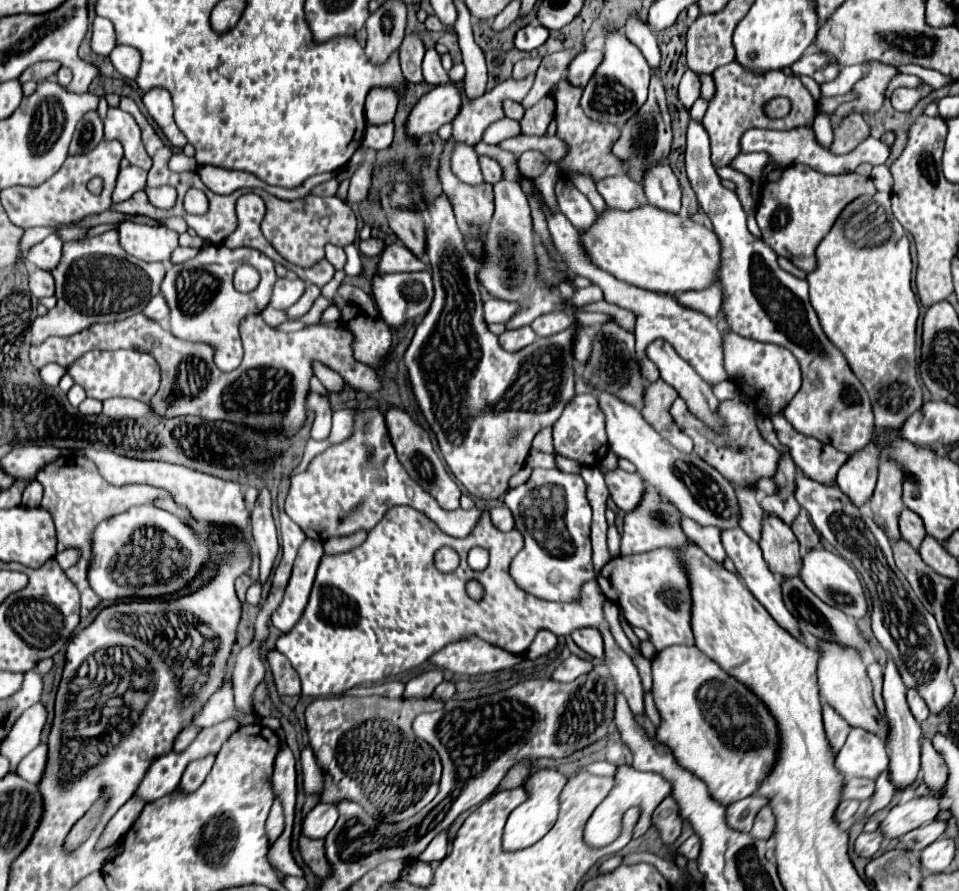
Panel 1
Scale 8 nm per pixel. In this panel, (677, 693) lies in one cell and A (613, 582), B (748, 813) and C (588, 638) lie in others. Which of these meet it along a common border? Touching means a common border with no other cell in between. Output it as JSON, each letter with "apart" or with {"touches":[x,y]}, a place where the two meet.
{"A":{"touches":[675,645]},"B":{"touches":[739,800]},"C":"apart"}

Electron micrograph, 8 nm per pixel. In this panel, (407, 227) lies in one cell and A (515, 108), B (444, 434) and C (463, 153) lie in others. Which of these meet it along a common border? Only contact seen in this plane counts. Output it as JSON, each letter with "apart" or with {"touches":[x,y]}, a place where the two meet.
{"A":"apart","B":{"touches":[425,232]},"C":"apart"}

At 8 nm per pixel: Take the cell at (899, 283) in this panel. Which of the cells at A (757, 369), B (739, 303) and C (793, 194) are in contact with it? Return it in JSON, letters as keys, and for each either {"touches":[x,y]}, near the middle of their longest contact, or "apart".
{"A":"apart","B":{"touches":[840,351]},"C":{"touches":[832,224]}}

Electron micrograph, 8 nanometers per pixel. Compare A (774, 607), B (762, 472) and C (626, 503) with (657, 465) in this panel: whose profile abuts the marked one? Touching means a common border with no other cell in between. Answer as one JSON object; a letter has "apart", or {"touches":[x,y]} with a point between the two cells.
{"A":{"touches":[730,529]},"B":{"touches":[714,467]},"C":{"touches":[641,477]}}

